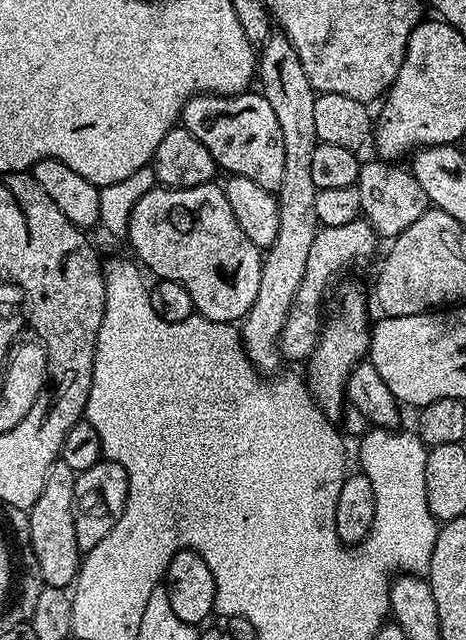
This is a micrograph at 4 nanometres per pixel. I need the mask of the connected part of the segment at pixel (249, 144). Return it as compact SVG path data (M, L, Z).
M245 92L243 94L194 94L192 99L184 105L184 111L180 113L180 122L183 129L189 130L192 135L198 140L202 140L202 144L206 144L206 152L210 152L210 156L214 156L217 167L221 171L225 170L225 175L231 176L237 174L238 176L246 176L246 180L254 180L254 184L258 184L264 190L271 190L273 192L279 191L282 184L282 175L284 166L286 165L286 148L282 148L282 128L278 128L278 116L274 116L274 108L270 108L270 100L264 98L263 93Z

